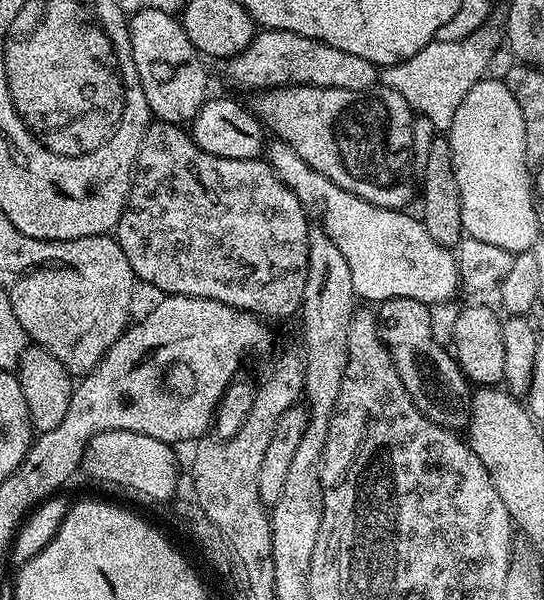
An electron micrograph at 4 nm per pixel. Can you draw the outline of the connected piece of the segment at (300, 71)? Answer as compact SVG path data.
M261 29L246 49L227 59L224 74L236 86L259 92L279 86L317 86L318 88L346 88L350 92L370 90L378 82L377 67L362 56L330 48L330 44L310 36L298 36L285 30Z

